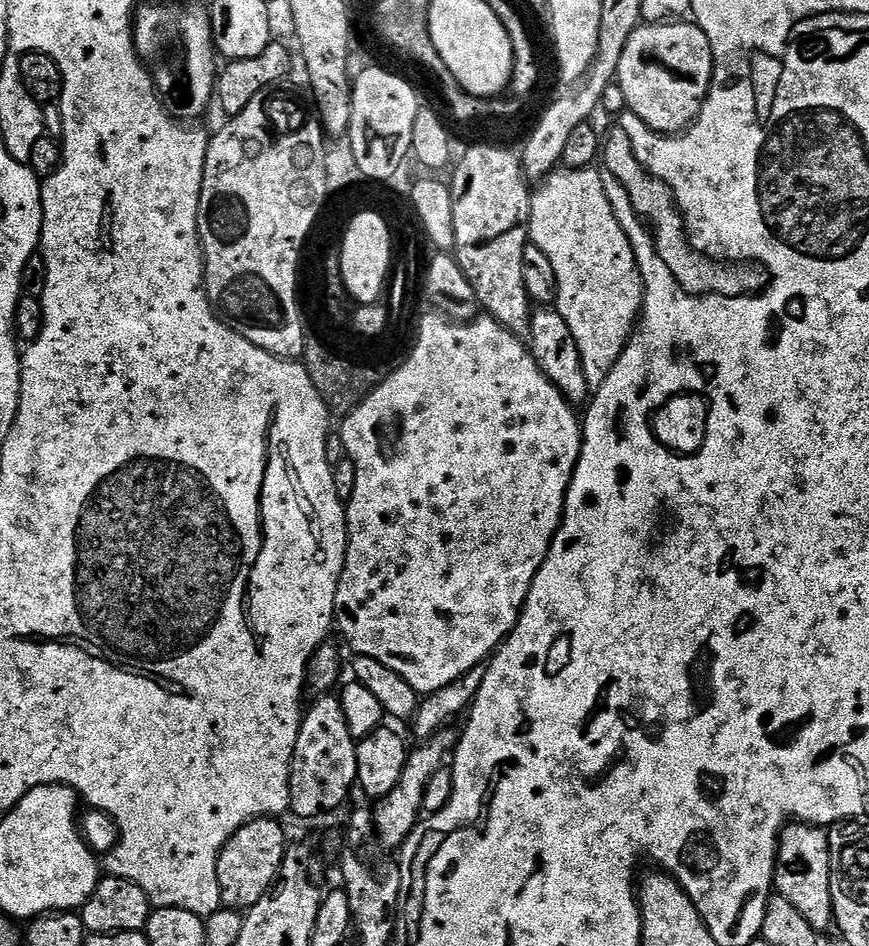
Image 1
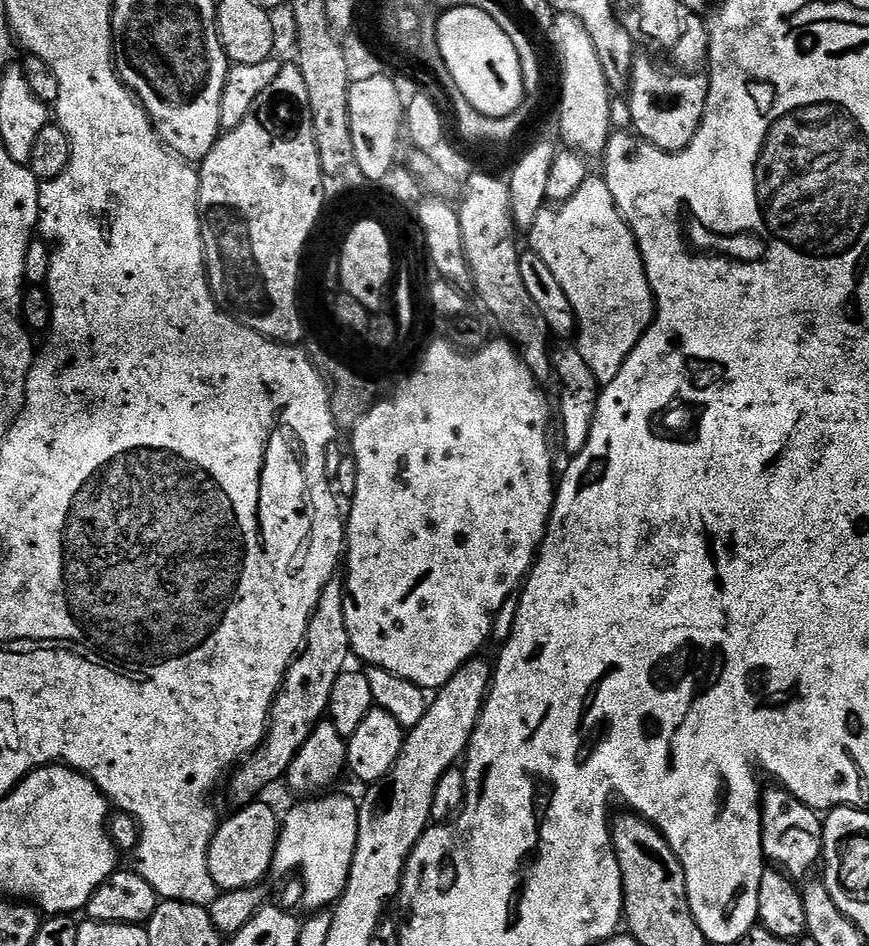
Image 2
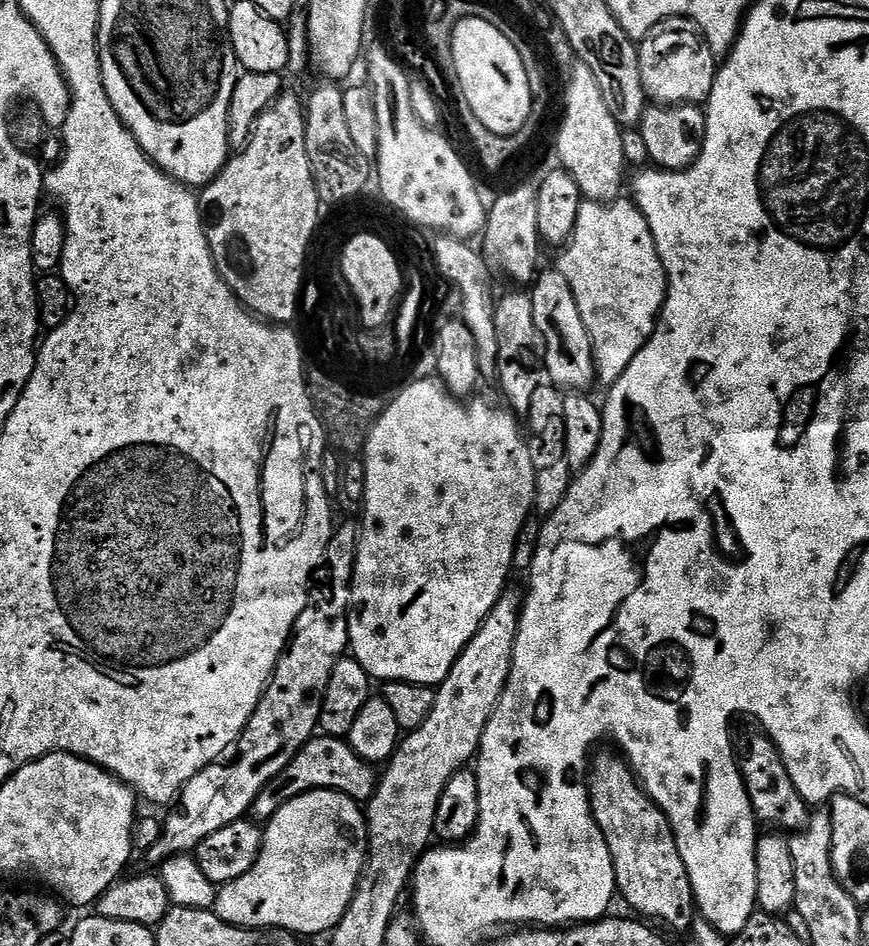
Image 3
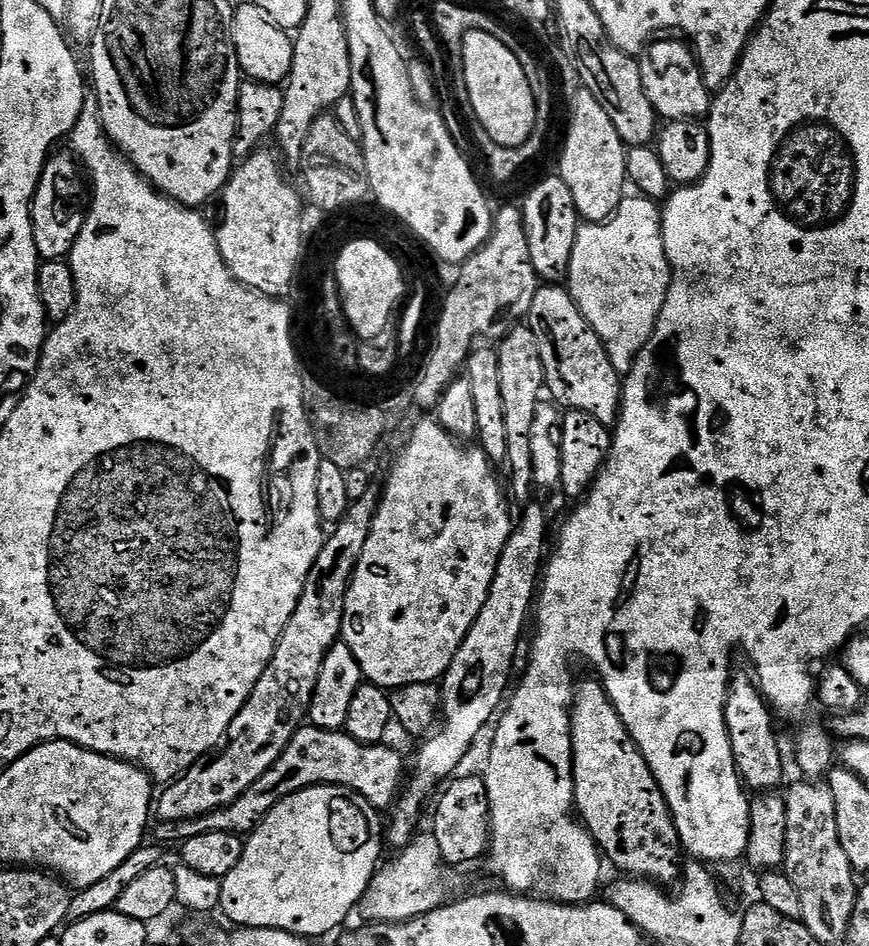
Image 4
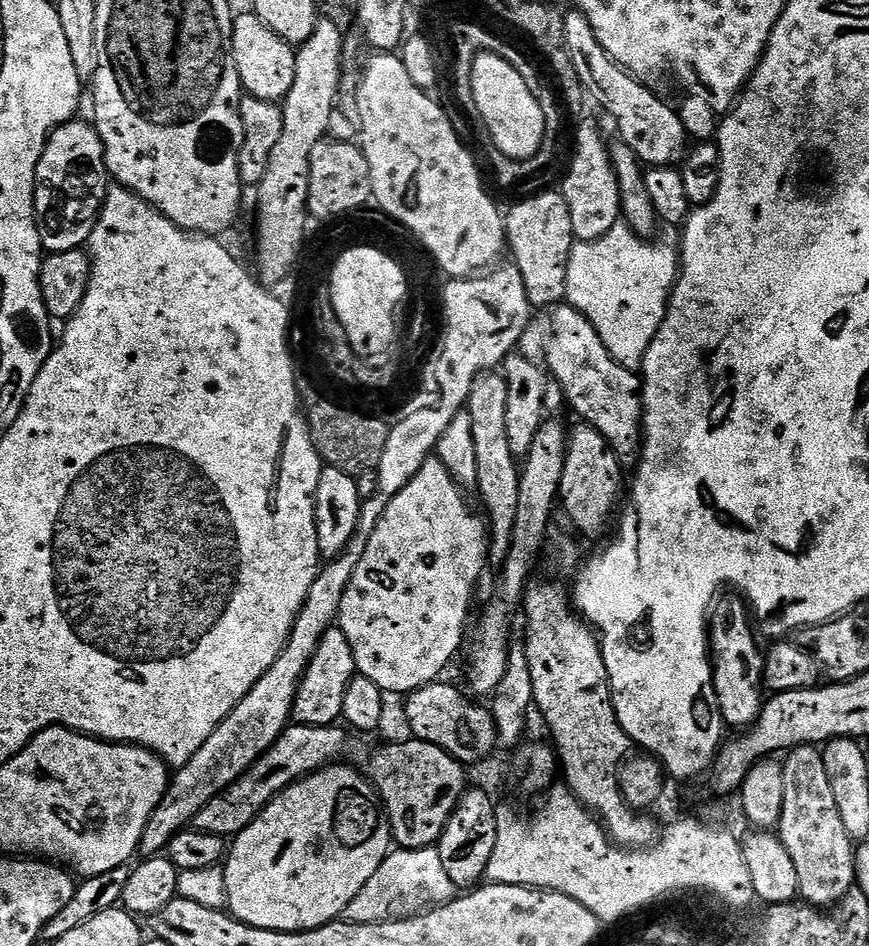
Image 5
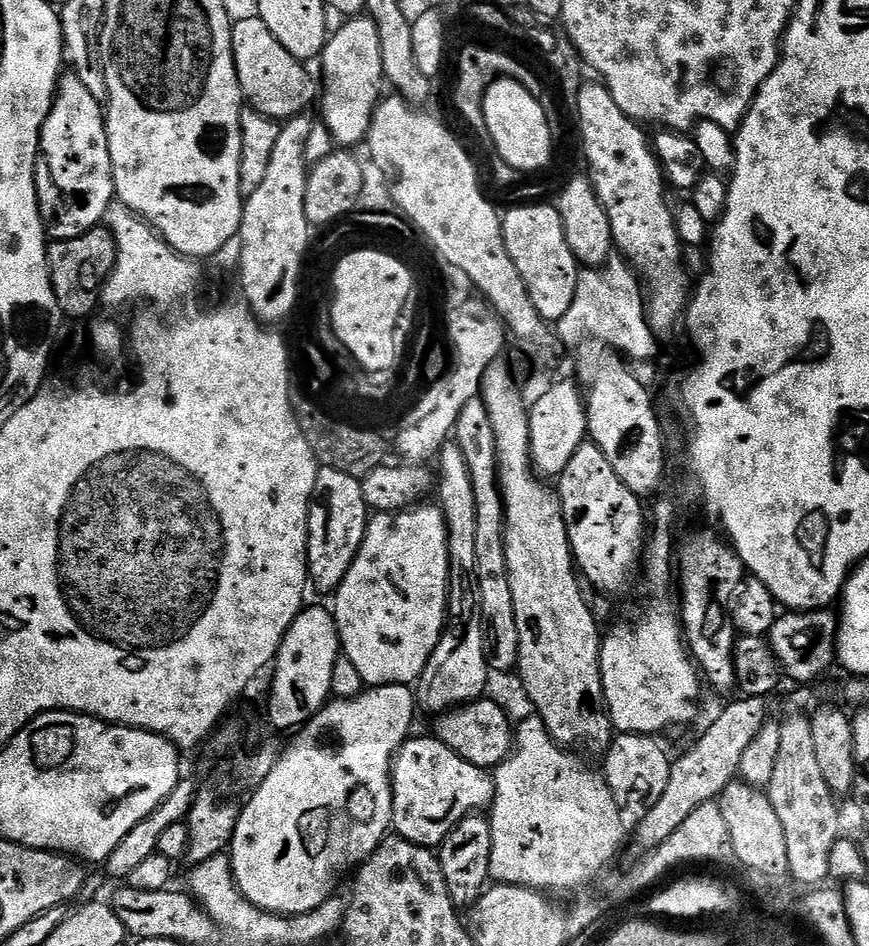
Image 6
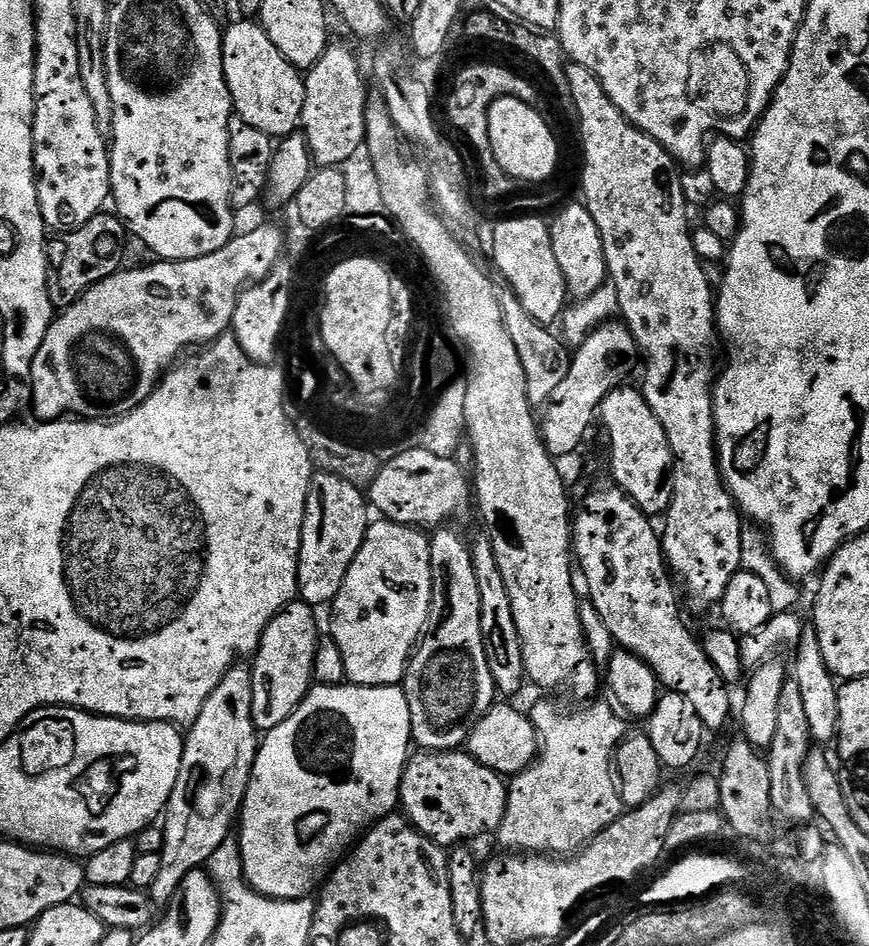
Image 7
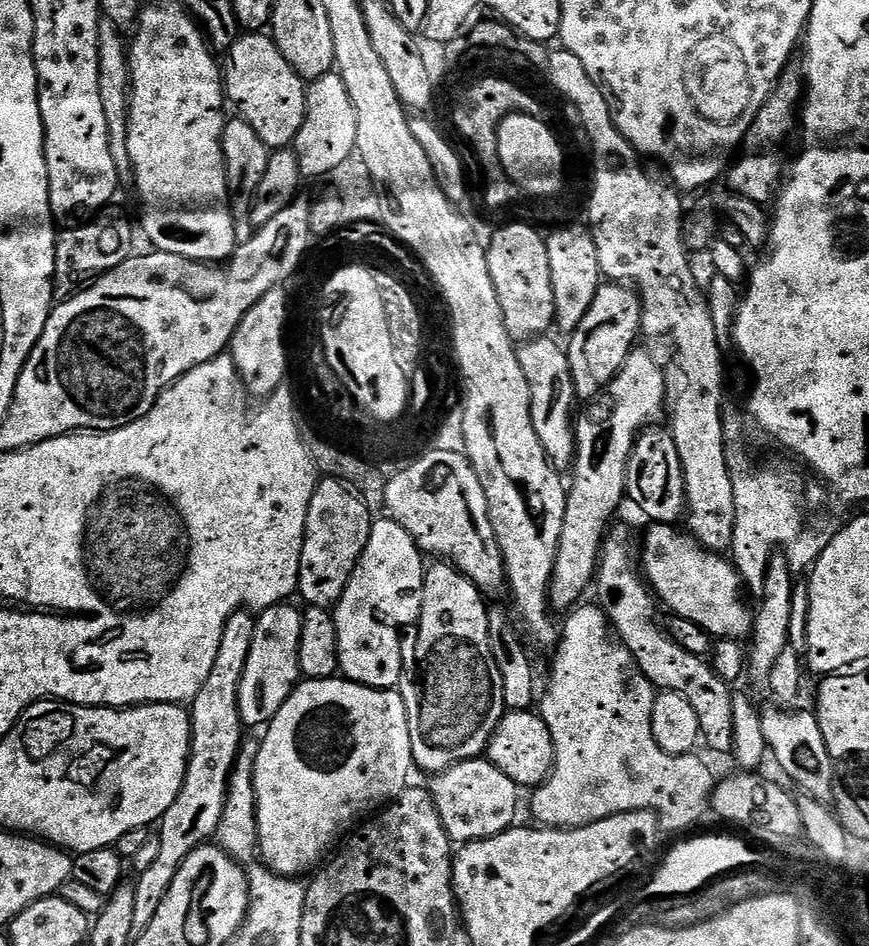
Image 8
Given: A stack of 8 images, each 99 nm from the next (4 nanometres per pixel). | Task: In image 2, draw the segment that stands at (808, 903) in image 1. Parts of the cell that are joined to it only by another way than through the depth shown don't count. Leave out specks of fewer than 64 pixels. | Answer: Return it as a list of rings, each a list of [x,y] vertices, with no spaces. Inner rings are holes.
[[[765,787],[760,798],[764,859],[785,876],[800,882],[809,875],[807,872],[815,864],[817,867],[821,863],[824,851],[824,822],[817,809],[806,806],[785,788],[771,787]]]

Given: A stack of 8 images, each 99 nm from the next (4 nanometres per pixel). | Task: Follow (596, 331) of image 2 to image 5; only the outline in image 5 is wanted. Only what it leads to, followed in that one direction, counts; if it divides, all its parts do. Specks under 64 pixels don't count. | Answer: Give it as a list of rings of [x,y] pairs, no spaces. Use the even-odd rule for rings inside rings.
[[[616,224],[609,232],[596,240],[582,240],[573,243],[566,266],[566,300],[576,308],[598,330],[598,338],[610,350],[610,354],[622,366],[636,370],[654,342],[654,334],[662,326],[668,313],[668,302],[678,275],[678,252],[668,244],[651,244],[651,239],[635,232],[629,224]]]

